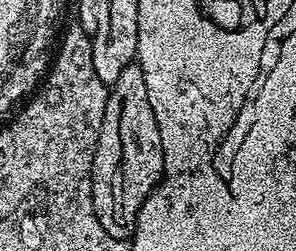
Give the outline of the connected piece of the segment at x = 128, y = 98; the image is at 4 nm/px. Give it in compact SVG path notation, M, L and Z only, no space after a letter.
M139 63L125 67L118 75L114 92L122 99L122 119L118 119L118 131L122 135L122 167L120 168L120 206L122 215L135 222L142 203L156 190L164 177L164 156L158 123L154 119L154 107L150 107L150 94L146 91L146 75Z

